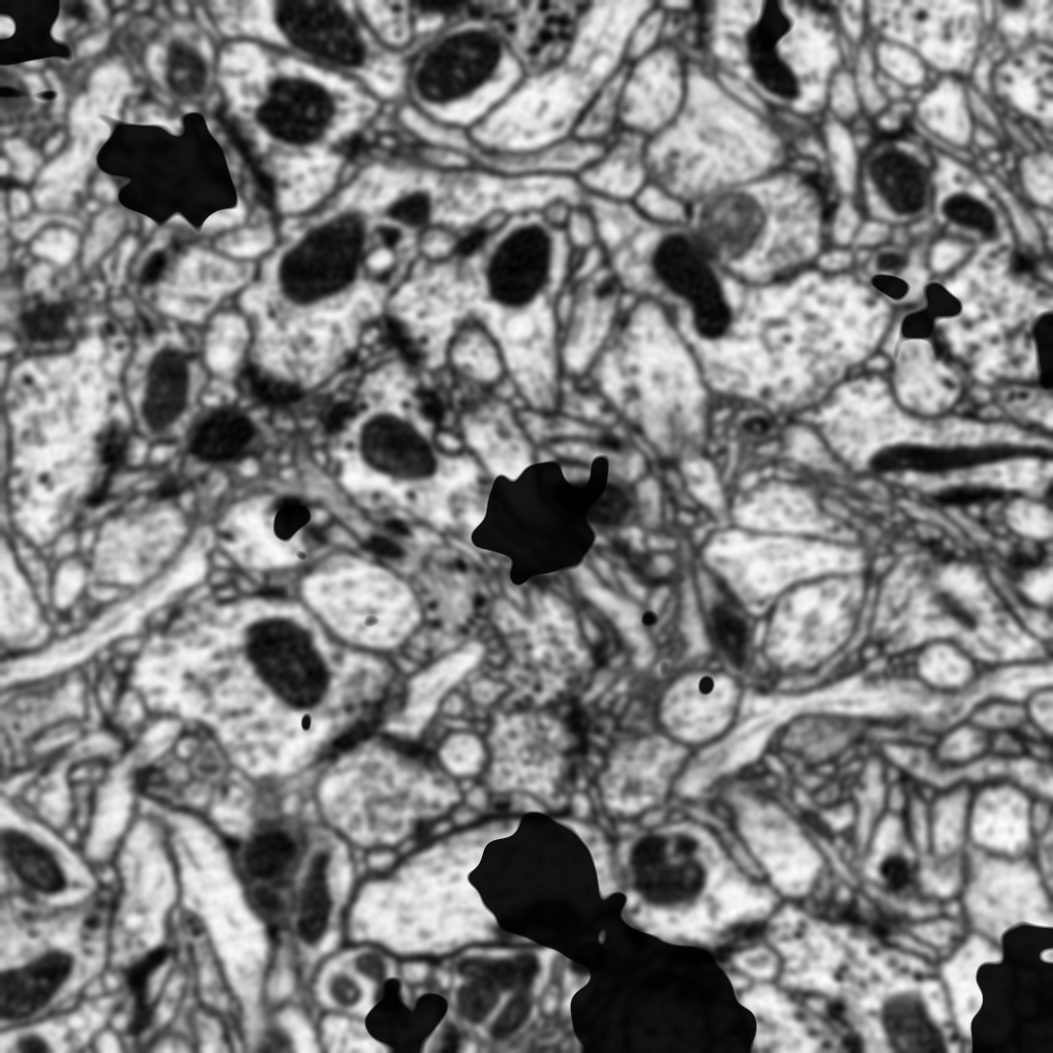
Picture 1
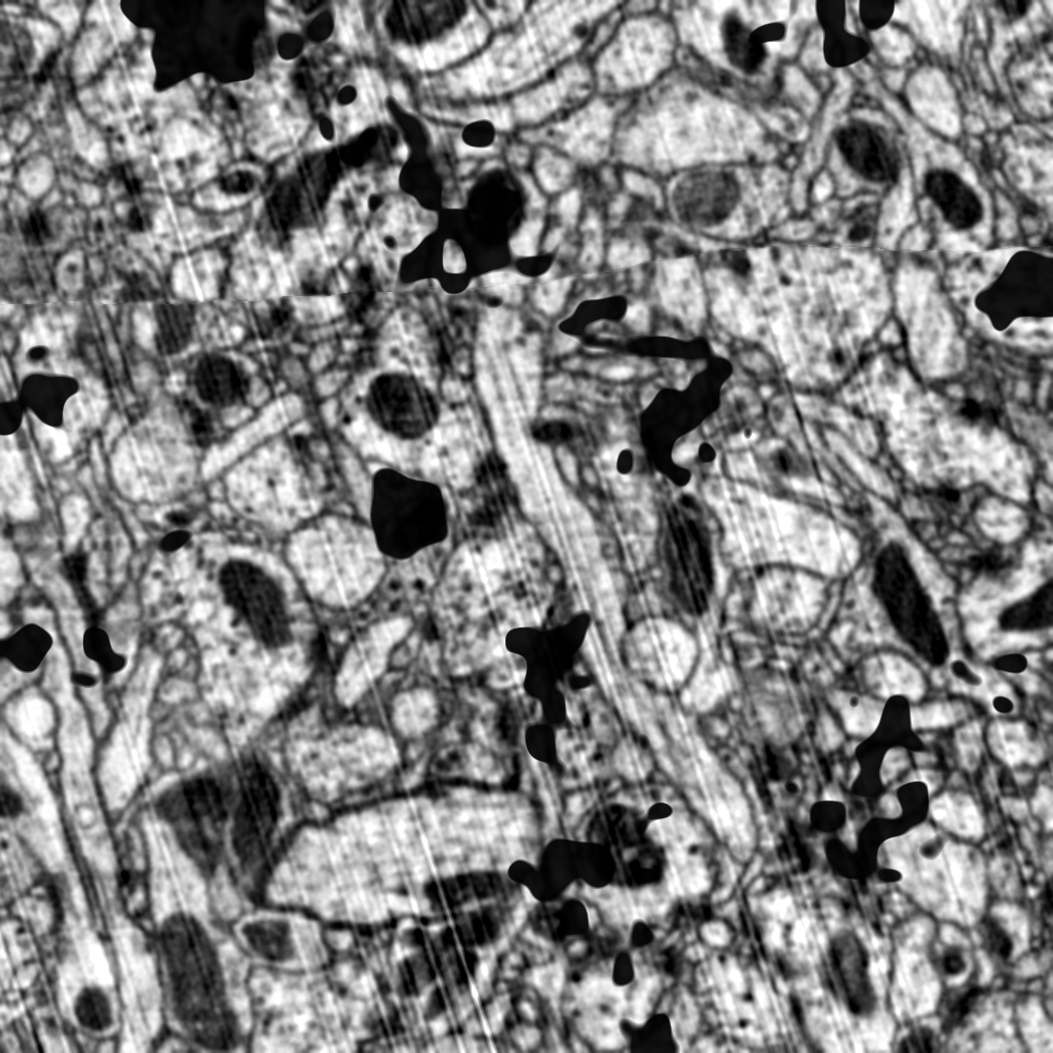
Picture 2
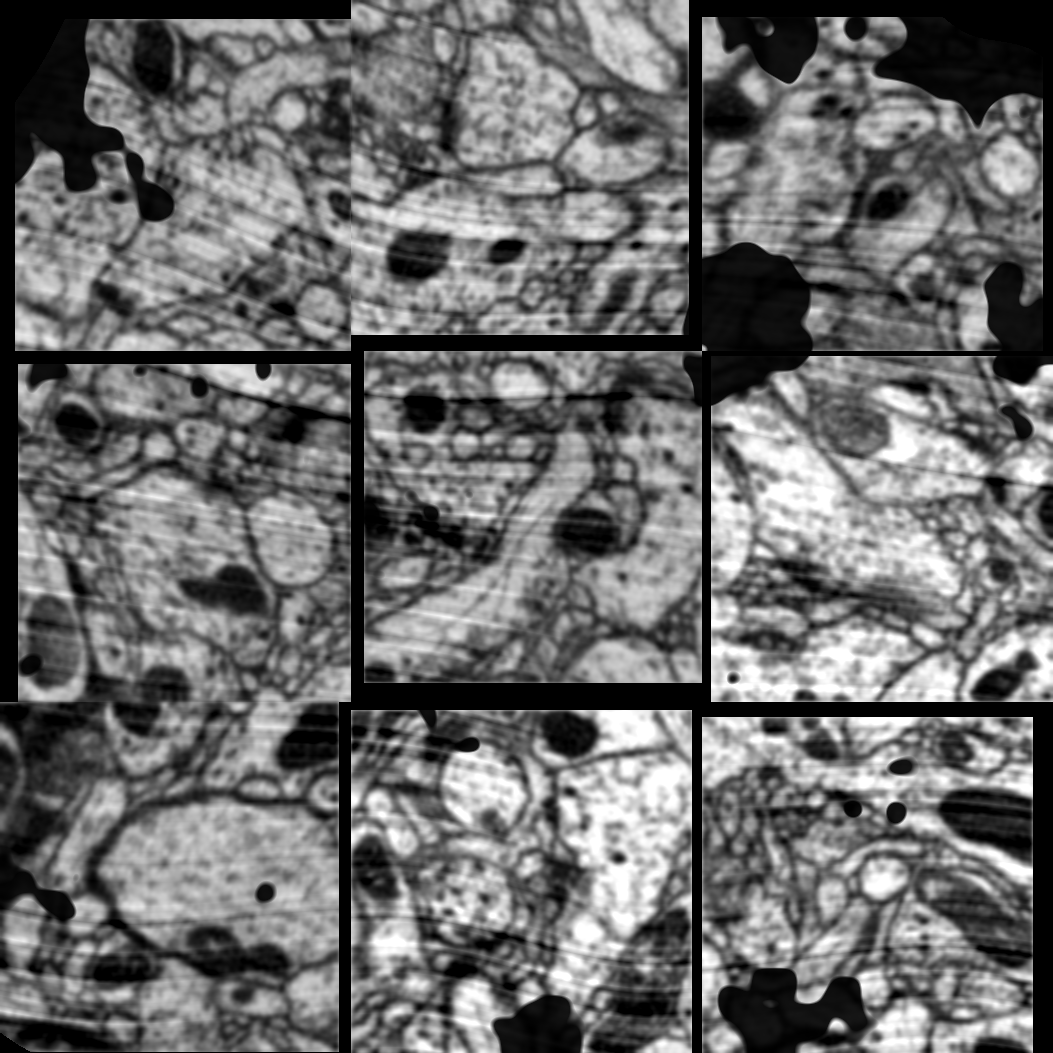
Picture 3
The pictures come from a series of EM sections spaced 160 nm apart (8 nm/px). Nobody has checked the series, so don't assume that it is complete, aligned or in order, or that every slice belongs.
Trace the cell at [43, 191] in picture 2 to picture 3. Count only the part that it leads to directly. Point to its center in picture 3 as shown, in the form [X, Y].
[291, 113]

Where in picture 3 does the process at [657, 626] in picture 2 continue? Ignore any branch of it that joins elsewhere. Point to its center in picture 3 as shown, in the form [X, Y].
[482, 788]

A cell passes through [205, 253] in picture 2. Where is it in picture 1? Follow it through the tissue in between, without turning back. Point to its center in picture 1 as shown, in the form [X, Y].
[228, 341]

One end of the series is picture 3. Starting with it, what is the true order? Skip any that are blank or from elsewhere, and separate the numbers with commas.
3, 1, 2

